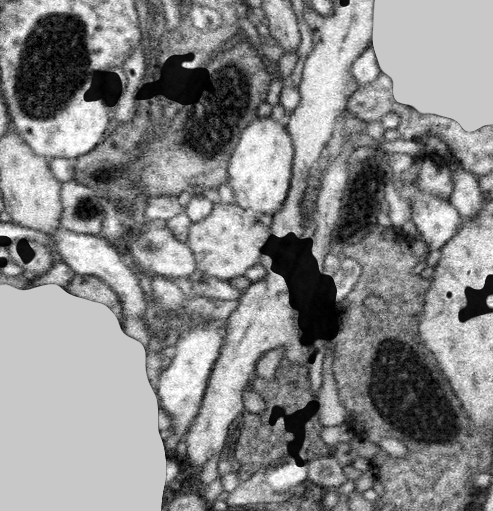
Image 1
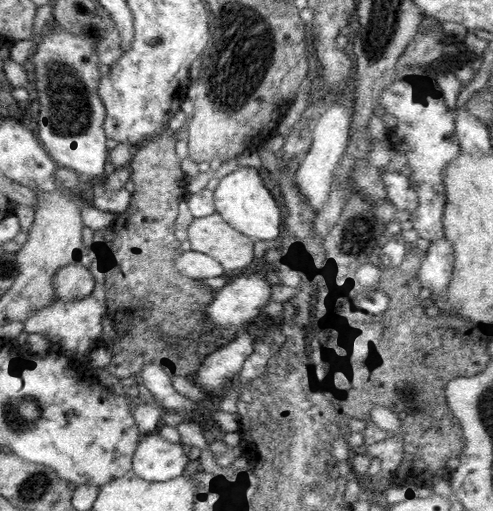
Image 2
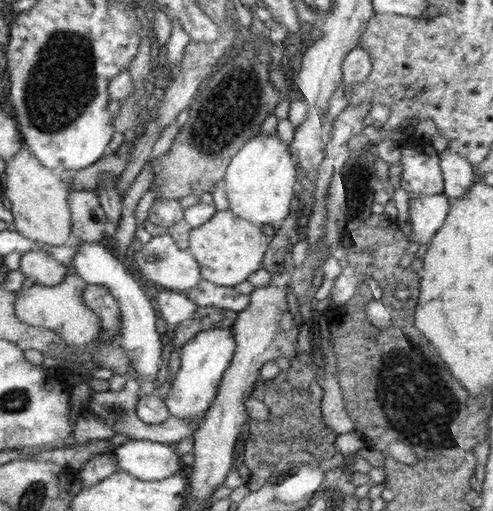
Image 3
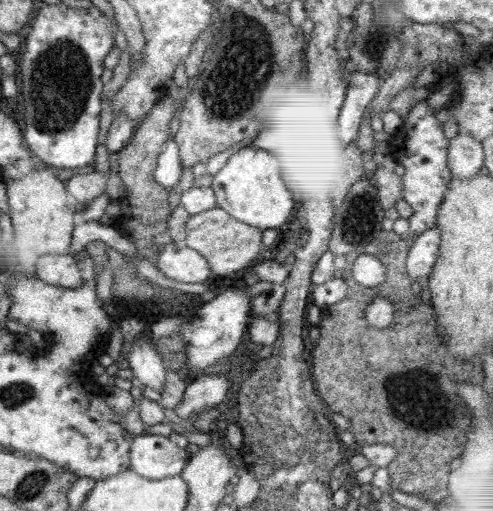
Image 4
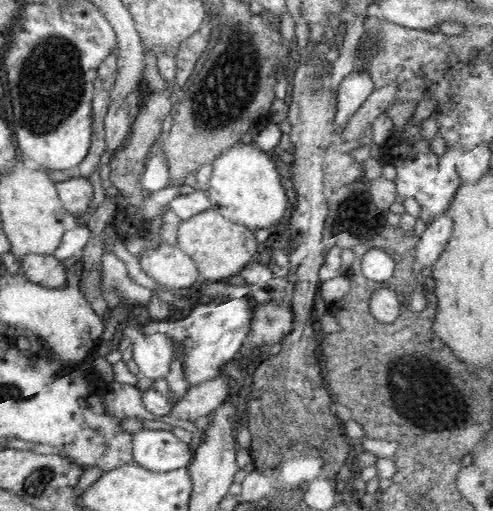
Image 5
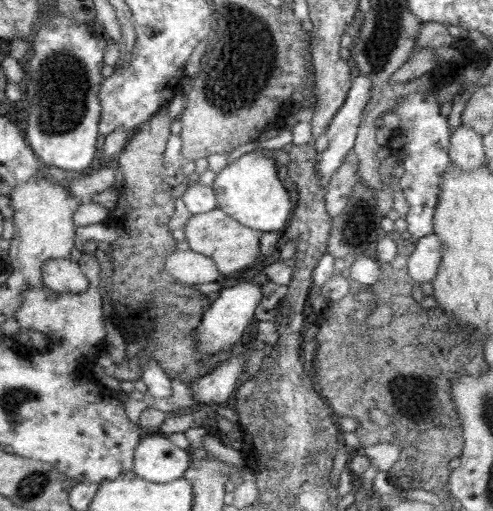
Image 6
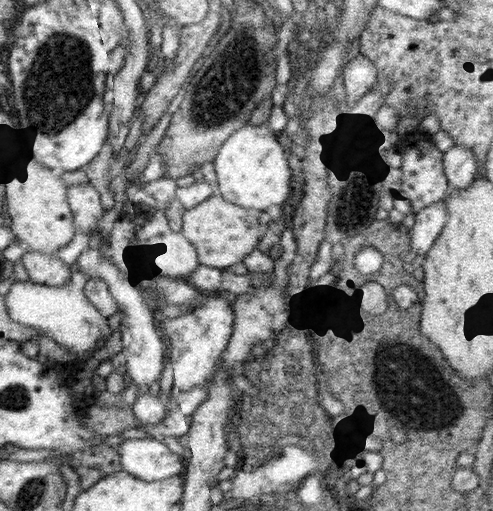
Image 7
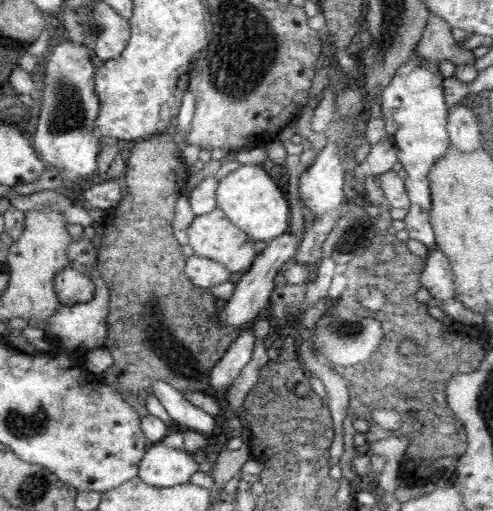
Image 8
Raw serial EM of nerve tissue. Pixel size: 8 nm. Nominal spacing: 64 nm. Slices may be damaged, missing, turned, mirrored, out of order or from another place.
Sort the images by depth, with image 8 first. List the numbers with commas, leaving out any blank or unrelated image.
8, 2, 6, 4, 5, 7, 3, 1

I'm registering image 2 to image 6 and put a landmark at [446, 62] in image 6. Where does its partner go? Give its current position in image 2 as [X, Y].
[442, 56]

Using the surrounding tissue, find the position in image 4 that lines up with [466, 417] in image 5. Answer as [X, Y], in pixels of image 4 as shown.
[458, 421]

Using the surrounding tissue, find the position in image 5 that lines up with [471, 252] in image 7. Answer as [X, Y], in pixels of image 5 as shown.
[481, 256]

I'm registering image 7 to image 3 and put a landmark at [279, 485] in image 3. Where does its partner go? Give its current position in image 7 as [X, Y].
[272, 467]

